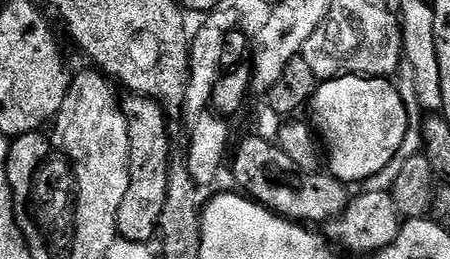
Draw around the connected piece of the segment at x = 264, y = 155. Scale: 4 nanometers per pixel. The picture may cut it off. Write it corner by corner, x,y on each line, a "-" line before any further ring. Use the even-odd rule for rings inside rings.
249,134
238,146
237,153
232,153
231,162
232,158
236,187
249,199
256,200
287,220
325,226
338,220
350,202
351,192
344,180
338,180
325,170
308,172
306,168
295,166
295,162
291,162
291,158
287,158
285,151
274,141
264,140
256,134

